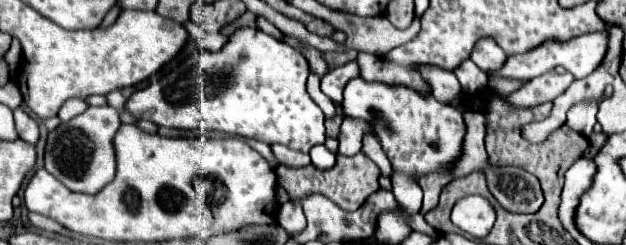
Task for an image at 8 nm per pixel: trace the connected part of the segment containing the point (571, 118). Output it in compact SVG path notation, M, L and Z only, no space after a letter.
M581 102L575 104L569 112L567 112L567 124L581 132L583 136L591 136L593 126L595 126L595 114L597 114L597 104L595 102Z

